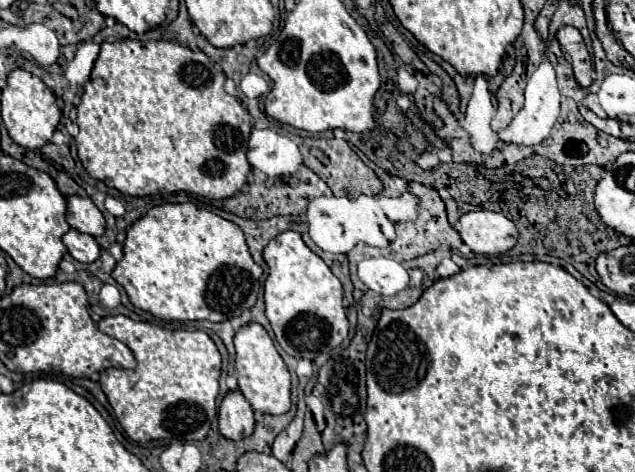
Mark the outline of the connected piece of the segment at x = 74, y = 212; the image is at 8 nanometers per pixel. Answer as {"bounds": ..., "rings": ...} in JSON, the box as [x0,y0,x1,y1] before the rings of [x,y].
{"bounds":[66,195,104,235],"rings":[[[72,195],[68,197],[68,211],[66,211],[66,221],[72,229],[78,229],[82,233],[88,235],[102,235],[104,233],[104,217],[98,211],[98,207],[94,205],[94,201],[90,197],[80,197],[80,195]]]}

